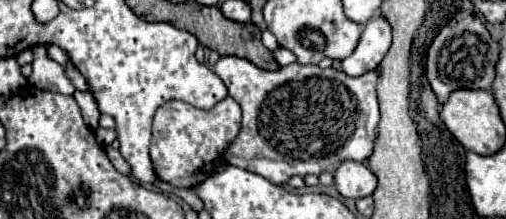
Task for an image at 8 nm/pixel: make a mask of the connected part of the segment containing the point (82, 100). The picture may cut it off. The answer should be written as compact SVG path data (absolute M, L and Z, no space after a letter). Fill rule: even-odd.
M76 91L74 93L74 99L78 101L80 109L82 109L82 117L86 121L86 125L96 131L98 129L98 119L100 119L100 111L98 111L98 105L96 105L96 99L92 97L90 91Z

